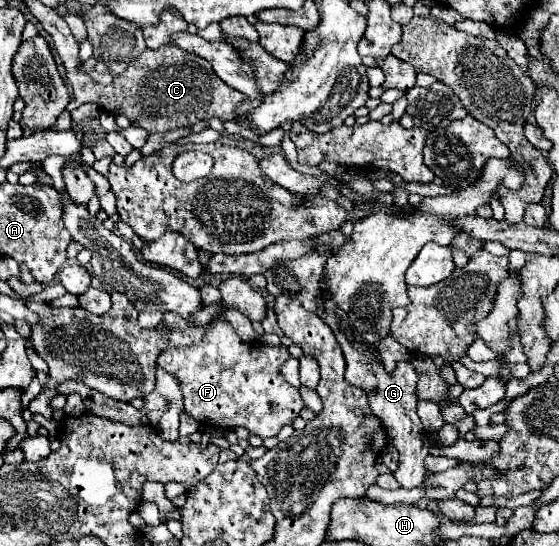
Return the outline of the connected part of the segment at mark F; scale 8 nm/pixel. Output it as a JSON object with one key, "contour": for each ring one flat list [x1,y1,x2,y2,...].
{"contour":[[224,309,212,317,204,331,204,339,188,347,166,347,158,355,158,365,172,373,184,393,186,415,206,427,246,427,250,435,276,437,280,427,292,423,304,407,296,387,288,385,278,367,288,359,286,347,268,347,244,343,232,325,224,319]]}

